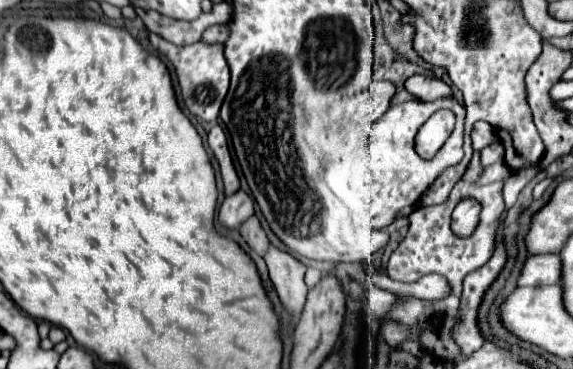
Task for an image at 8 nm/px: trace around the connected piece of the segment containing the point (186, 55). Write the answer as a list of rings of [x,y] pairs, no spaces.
[[[150,33],[150,43],[154,45],[154,49],[158,49],[162,55],[166,55],[172,61],[178,81],[182,83],[182,99],[186,107],[190,109],[190,113],[194,113],[202,121],[216,121],[222,101],[228,93],[228,85],[230,85],[230,69],[224,59],[224,45],[198,41],[192,45],[178,47],[178,45],[164,41],[162,37],[154,33]]]

